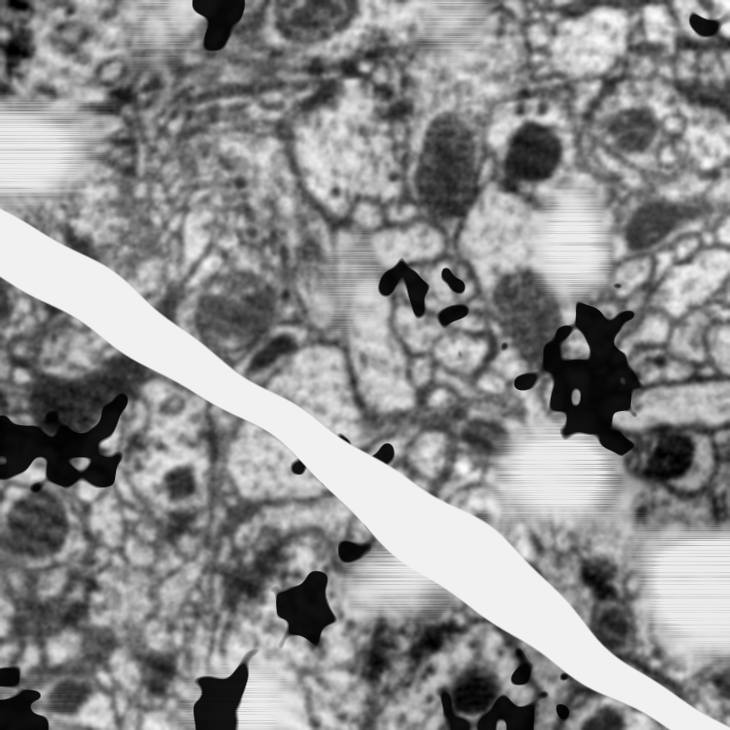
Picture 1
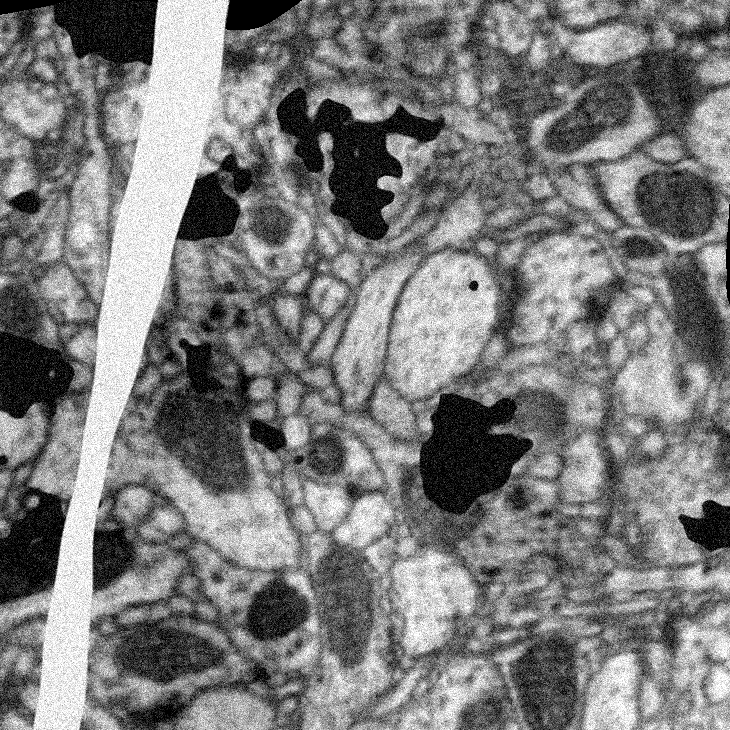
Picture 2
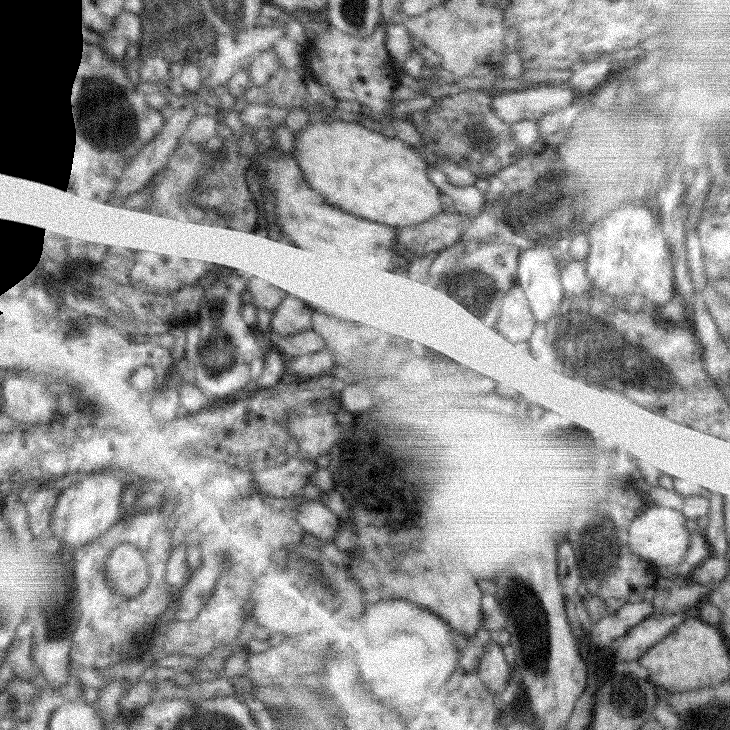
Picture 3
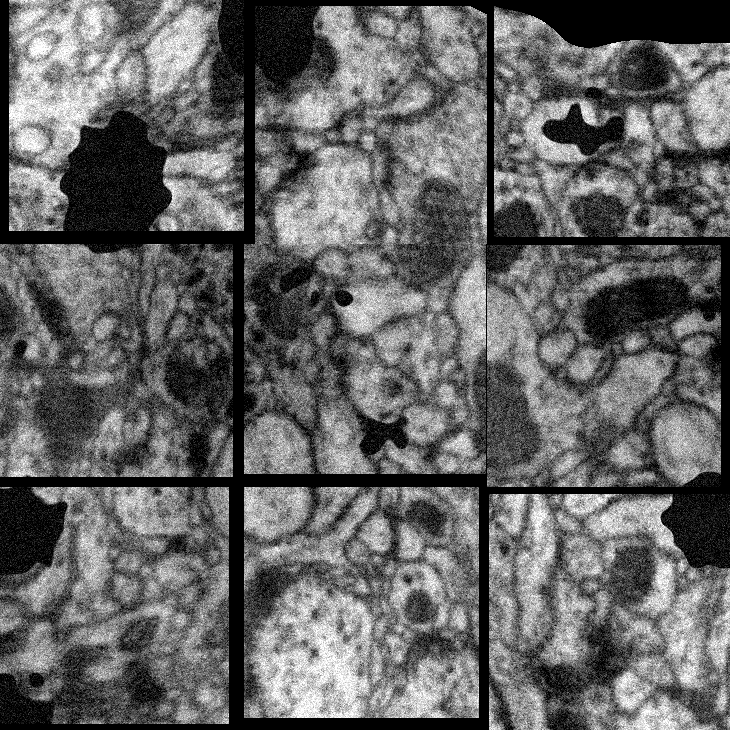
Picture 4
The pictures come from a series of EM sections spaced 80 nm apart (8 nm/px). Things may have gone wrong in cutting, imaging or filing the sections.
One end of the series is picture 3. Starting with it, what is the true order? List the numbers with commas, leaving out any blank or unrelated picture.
3, 2, 4, 1

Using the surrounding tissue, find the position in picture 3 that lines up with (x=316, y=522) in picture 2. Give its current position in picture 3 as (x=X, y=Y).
(x=520, y=342)

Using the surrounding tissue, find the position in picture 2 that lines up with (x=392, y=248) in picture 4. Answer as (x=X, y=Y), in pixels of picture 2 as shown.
(x=362, y=569)

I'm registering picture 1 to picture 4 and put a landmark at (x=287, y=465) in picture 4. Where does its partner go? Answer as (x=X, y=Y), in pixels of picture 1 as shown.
(x=319, y=403)

